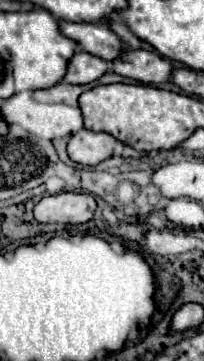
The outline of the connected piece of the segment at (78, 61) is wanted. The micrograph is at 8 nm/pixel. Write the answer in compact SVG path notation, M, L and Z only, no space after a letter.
M80 49L76 53L76 57L72 57L72 61L70 61L64 81L72 83L72 85L86 85L86 83L100 79L104 73L108 73L108 63L96 55L90 55Z

